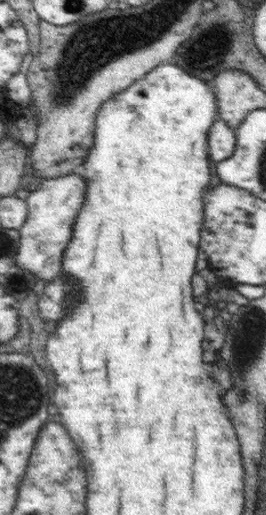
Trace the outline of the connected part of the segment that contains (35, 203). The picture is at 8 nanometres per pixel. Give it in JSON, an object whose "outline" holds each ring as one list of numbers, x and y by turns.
{"outline":[[77,171,54,179,44,179,37,190,30,191,25,199,27,217,19,228,18,256,16,265,27,272,52,282,61,274,64,252,72,238,72,225,81,209,86,193,86,179]]}

